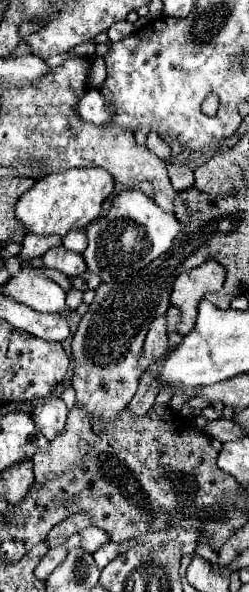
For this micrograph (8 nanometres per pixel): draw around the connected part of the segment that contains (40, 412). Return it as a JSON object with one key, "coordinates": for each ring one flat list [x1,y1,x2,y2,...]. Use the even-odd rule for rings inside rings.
{"coordinates":[[53,395,53,397,47,397,41,403,37,403,31,417,33,417,35,425,39,427,39,431,51,441,65,429,67,407,61,397]]}

